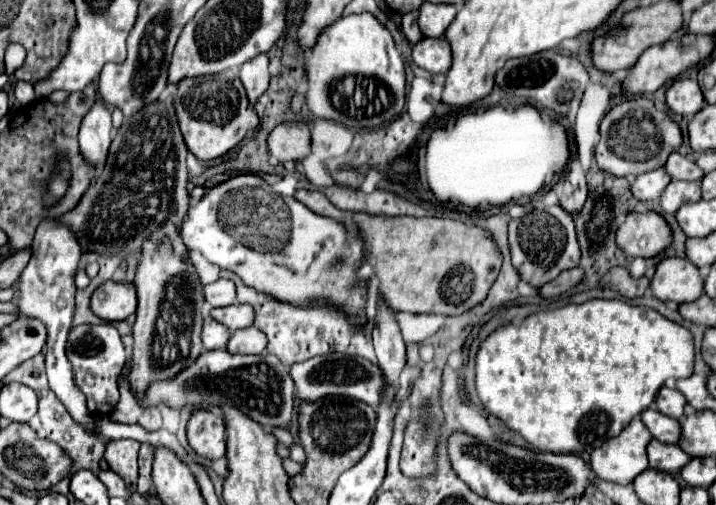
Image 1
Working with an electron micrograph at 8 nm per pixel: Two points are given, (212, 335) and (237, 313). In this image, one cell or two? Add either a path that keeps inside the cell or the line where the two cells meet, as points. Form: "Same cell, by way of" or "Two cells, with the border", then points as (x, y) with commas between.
Two cells, with the border (211, 316), (215, 320), (217, 320), (217, 322), (224, 324), (232, 333)

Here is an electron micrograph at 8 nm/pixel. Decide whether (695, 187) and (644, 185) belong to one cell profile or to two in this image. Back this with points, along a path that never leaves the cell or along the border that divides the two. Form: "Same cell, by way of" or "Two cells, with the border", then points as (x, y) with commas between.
Two cells, with the border (656, 203), (661, 199), (662, 193), (665, 191), (665, 188), (667, 188), (667, 186), (672, 182), (672, 180)

